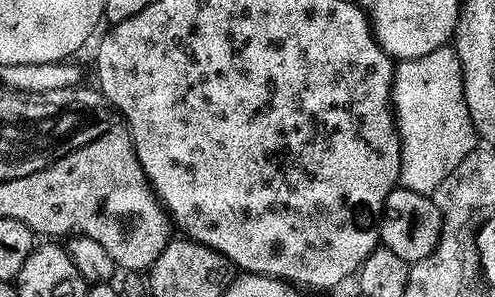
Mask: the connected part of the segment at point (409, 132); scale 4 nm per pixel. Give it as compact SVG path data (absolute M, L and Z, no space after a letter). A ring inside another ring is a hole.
M452 45L435 48L427 56L398 61L393 71L391 105L401 138L400 185L411 192L432 195L463 164L463 156L479 145L463 96L459 56Z

